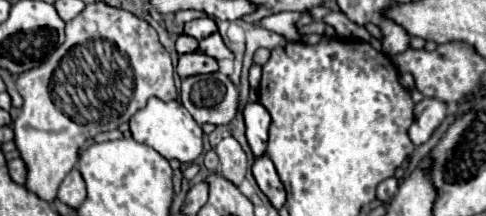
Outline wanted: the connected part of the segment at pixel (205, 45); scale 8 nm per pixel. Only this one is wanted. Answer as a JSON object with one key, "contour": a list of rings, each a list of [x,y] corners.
{"contour":[[[214,32],[214,34],[210,34],[208,38],[200,40],[200,52],[208,54],[208,56],[212,56],[212,58],[216,58],[216,60],[234,58],[234,54],[226,48],[226,44],[224,44],[224,40],[222,40],[222,36],[220,36],[218,32]]]}

